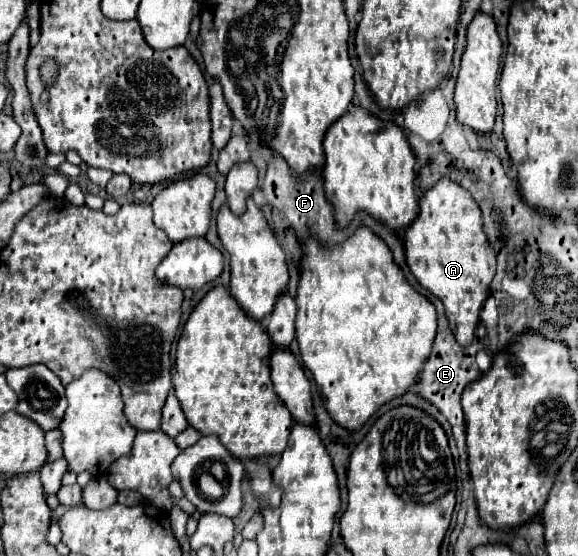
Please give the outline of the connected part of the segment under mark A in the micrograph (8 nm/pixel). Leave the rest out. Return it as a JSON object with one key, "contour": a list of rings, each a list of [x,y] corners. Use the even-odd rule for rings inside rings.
{"contour":[[[443,176],[431,190],[425,192],[421,198],[421,210],[415,222],[405,230],[405,254],[407,254],[407,264],[413,272],[413,276],[419,280],[419,284],[435,294],[443,306],[445,314],[449,320],[449,326],[461,346],[469,346],[475,336],[475,328],[479,324],[479,312],[491,294],[489,286],[495,276],[495,252],[483,232],[483,220],[481,220],[481,210],[473,196],[463,190],[459,184],[451,182],[447,176]]]}

